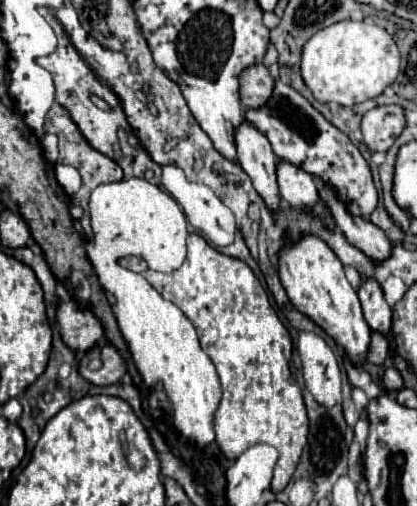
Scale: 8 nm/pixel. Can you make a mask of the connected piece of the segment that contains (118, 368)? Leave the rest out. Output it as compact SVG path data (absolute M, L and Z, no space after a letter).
M103 344L101 346L101 368L99 370L81 370L81 374L91 382L91 384L97 384L97 386L109 386L109 384L115 384L121 380L121 376L127 372L125 370L125 364L117 352L115 346L111 344Z

